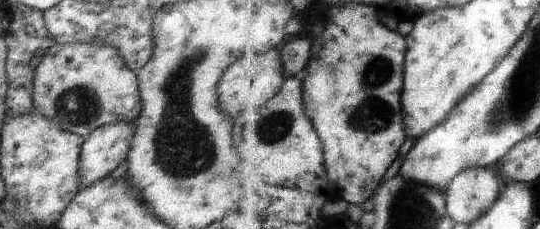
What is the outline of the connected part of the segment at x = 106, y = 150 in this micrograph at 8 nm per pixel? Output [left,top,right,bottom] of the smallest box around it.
[78,122,133,191]

